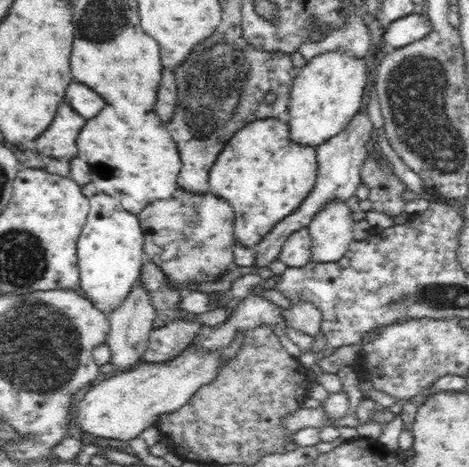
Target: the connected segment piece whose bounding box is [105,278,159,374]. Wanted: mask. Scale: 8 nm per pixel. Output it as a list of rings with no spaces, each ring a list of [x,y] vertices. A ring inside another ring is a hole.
[[[140,278],[132,287],[130,294],[109,314],[111,332],[105,344],[111,349],[110,362],[114,365],[115,374],[128,371],[140,363],[144,350],[146,350],[151,333],[155,330],[154,320],[159,313],[152,304],[150,293],[144,289]]]

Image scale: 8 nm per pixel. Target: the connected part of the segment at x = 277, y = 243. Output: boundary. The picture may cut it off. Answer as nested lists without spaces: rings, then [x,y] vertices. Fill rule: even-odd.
[[[358,112],[348,128],[337,134],[335,137],[329,138],[326,142],[316,147],[316,160],[318,163],[317,181],[314,188],[310,191],[310,195],[302,202],[302,206],[290,216],[280,220],[272,231],[264,236],[263,240],[256,246],[257,260],[256,267],[267,268],[270,263],[279,259],[281,247],[284,242],[298,230],[307,228],[312,223],[312,219],[317,213],[320,213],[330,201],[346,202],[352,196],[355,196],[358,186],[362,183],[361,168],[368,155],[368,142],[370,138],[374,139],[376,130],[372,127],[370,117],[366,112]]]

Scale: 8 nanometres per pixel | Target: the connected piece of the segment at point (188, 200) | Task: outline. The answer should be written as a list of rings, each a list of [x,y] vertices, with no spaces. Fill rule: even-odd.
[[[177,187],[168,200],[152,201],[137,214],[144,232],[144,253],[156,264],[178,292],[195,290],[200,283],[216,281],[222,273],[233,266],[233,250],[237,244],[234,237],[234,212],[228,200],[214,196],[212,192],[200,194]]]

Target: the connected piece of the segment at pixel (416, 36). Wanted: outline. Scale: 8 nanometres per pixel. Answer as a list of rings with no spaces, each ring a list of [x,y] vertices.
[[[409,14],[391,21],[385,27],[384,40],[392,48],[407,47],[422,40],[432,30],[431,21],[422,14]]]

